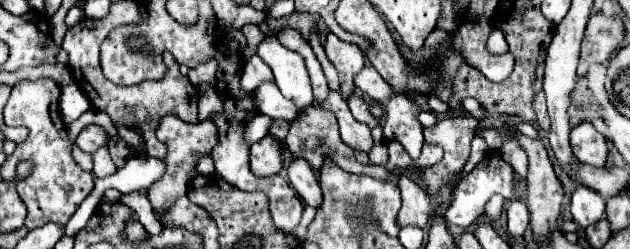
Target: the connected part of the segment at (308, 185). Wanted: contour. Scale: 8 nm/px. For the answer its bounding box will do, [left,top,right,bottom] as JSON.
[288,159,322,207]

